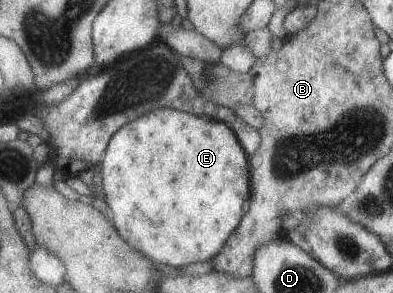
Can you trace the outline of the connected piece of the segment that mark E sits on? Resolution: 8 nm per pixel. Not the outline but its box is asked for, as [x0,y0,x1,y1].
[103,108,251,270]

